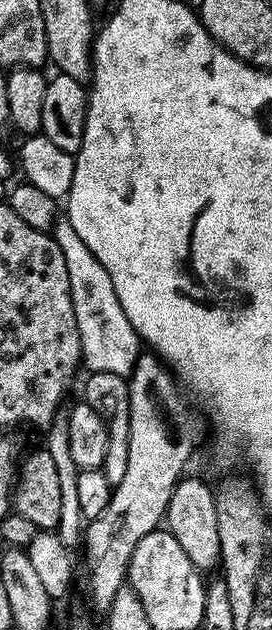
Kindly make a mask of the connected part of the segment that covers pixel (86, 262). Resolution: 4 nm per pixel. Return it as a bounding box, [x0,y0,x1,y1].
[51,219,139,367]

